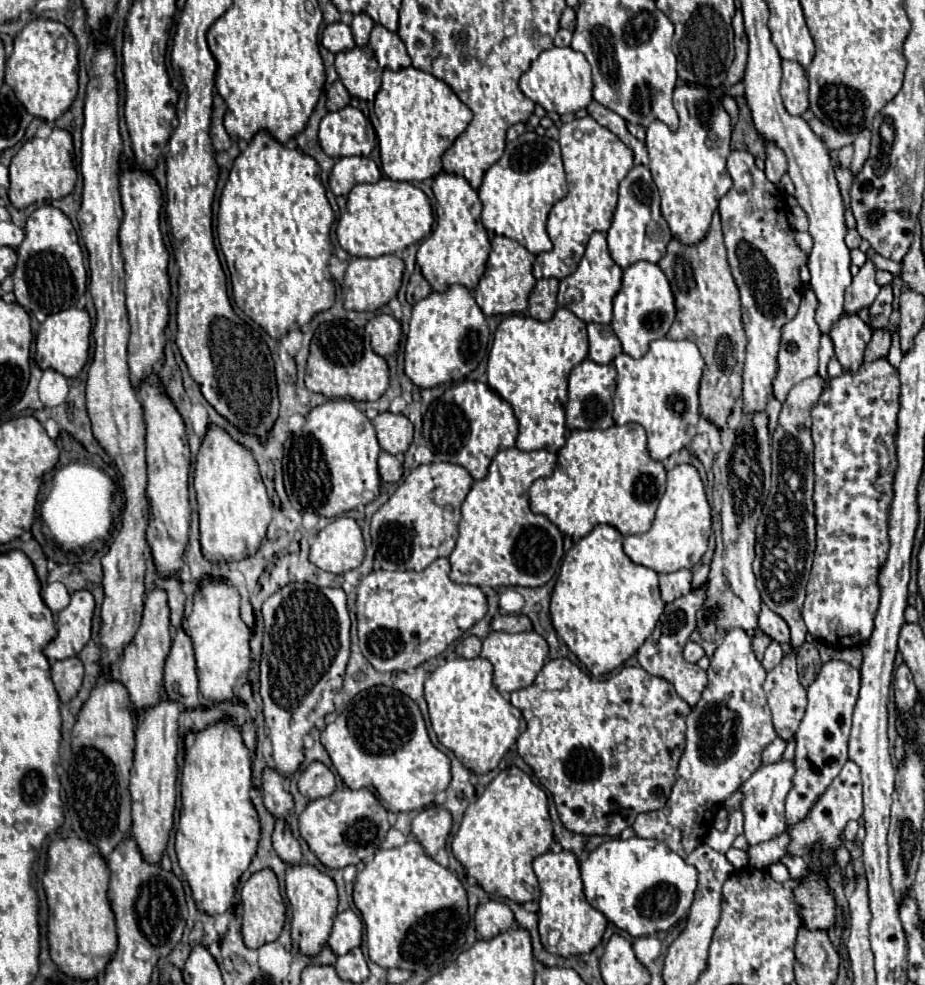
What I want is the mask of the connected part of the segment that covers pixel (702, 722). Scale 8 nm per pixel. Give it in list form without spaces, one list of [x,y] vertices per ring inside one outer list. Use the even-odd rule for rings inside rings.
[[[743,629],[727,631],[727,635],[721,639],[721,643],[711,659],[707,677],[709,677],[709,685],[703,691],[703,697],[697,703],[697,707],[693,707],[691,715],[687,717],[687,747],[679,761],[677,781],[673,785],[667,805],[661,811],[639,815],[637,821],[633,823],[633,829],[639,837],[657,839],[683,859],[699,845],[699,841],[703,839],[703,835],[707,831],[707,825],[711,825],[711,819],[715,819],[717,811],[723,807],[723,799],[727,799],[727,795],[735,793],[737,787],[743,781],[747,781],[755,769],[761,767],[763,749],[777,737],[773,723],[771,723],[771,711],[767,707],[767,697],[763,691],[765,669],[757,661],[755,653],[751,649],[751,637]]]

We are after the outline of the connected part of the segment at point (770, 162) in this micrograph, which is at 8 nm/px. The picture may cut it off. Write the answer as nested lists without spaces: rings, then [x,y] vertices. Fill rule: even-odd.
[[[767,141],[765,143],[765,149],[767,149],[767,159],[765,159],[765,175],[771,183],[779,183],[779,179],[783,177],[783,173],[787,171],[787,157],[783,155],[783,151]]]

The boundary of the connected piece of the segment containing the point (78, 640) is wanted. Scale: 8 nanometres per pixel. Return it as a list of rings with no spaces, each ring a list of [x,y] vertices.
[[[87,589],[75,591],[71,603],[59,613],[57,637],[47,645],[45,655],[49,661],[69,659],[81,653],[91,637],[91,617],[95,601]]]

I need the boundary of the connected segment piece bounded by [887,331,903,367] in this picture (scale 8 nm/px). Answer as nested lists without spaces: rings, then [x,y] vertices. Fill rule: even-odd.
[[[897,331],[891,335],[891,339],[893,339],[893,343],[891,343],[891,349],[889,349],[887,359],[889,359],[889,363],[891,363],[893,367],[897,367],[897,365],[901,363],[901,357],[903,357],[901,347],[899,347],[899,335],[897,335]]]

